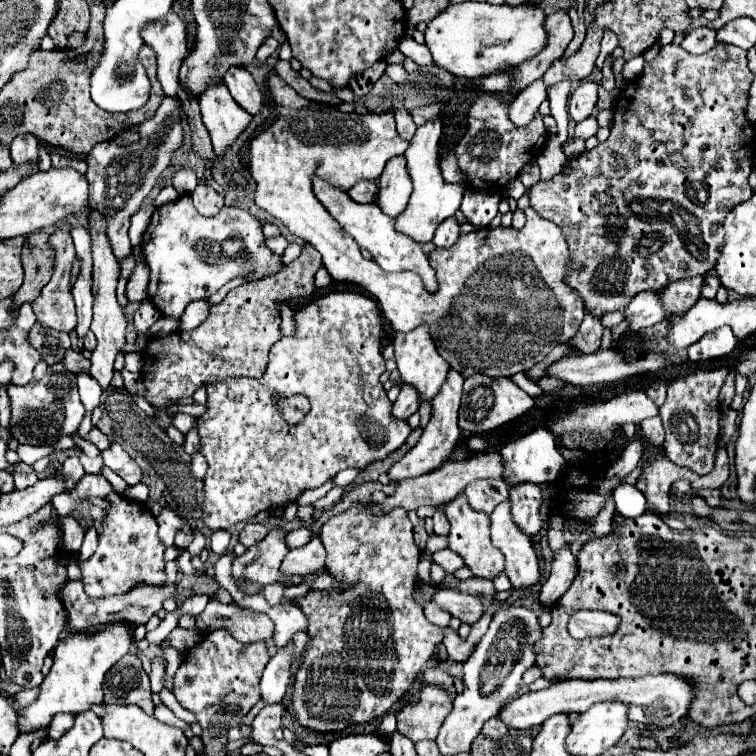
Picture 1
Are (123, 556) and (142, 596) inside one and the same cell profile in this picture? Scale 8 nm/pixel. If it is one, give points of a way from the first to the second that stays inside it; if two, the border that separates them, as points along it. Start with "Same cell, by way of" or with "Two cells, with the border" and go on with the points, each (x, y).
Two cells, with the border (81, 581), (87, 594), (95, 598), (125, 595), (134, 587), (139, 586), (139, 584), (165, 586), (165, 563)

